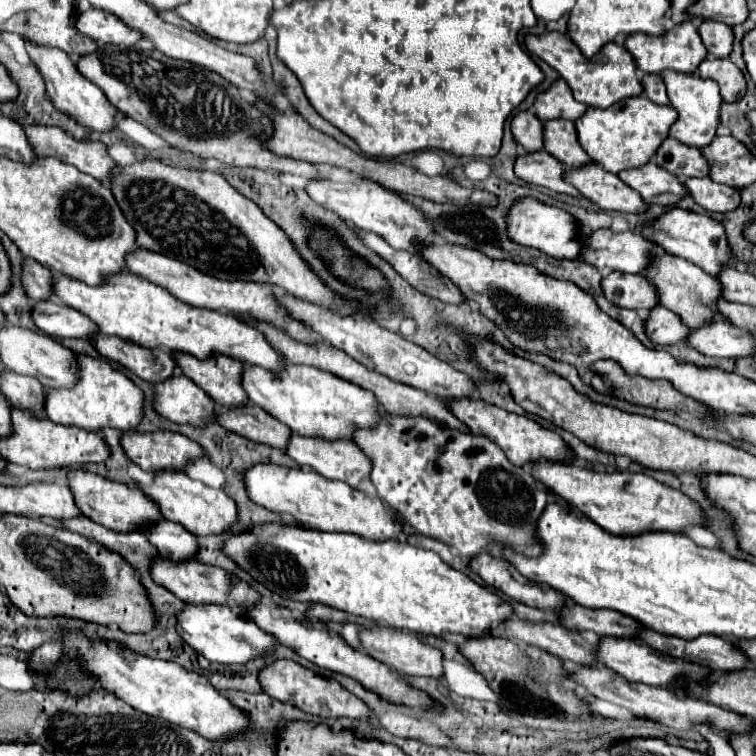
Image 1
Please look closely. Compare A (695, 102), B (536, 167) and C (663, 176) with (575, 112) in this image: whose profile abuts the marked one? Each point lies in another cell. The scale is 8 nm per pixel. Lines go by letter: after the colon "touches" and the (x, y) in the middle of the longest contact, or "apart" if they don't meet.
A: apart
B: apart
C: apart

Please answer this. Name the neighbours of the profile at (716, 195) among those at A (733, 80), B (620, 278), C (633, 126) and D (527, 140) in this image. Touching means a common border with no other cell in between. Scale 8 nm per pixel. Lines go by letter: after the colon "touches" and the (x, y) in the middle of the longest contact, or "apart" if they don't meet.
A: apart
B: apart
C: apart
D: apart

